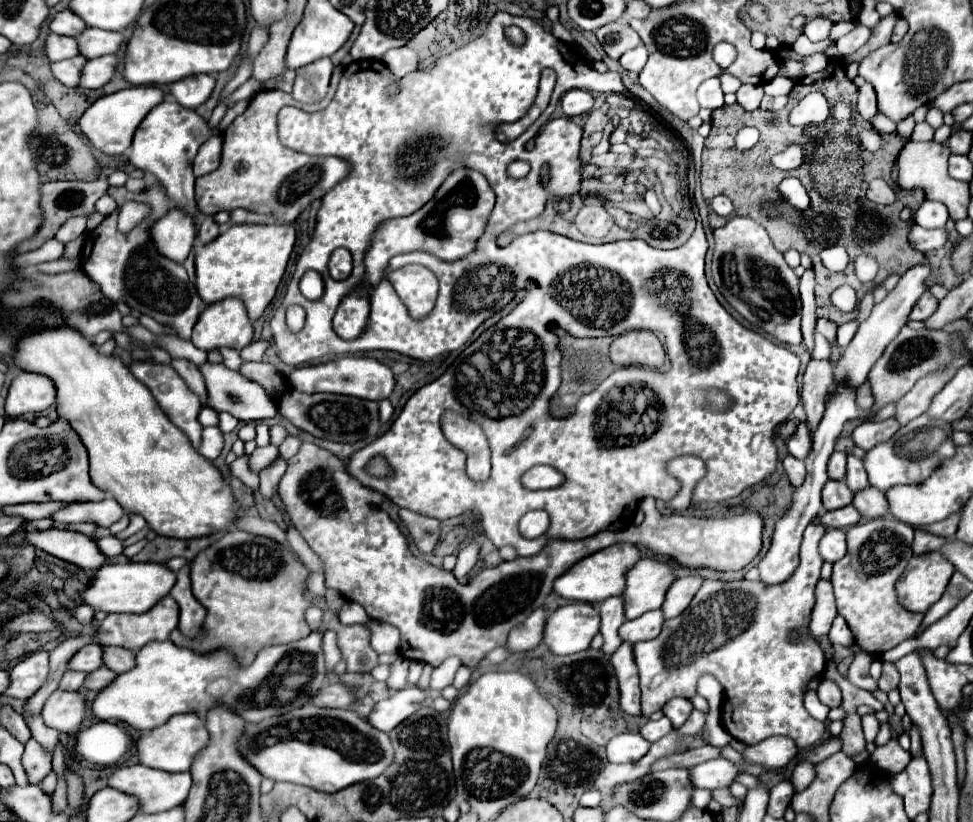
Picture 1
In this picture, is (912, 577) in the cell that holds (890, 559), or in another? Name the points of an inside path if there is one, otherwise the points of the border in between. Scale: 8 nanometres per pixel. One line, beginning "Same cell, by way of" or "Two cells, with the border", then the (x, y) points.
Two cells, with the border (914, 555), (909, 560), (901, 577), (897, 580), (895, 590), (897, 591), (899, 604), (903, 608), (906, 608), (909, 612), (924, 613)

